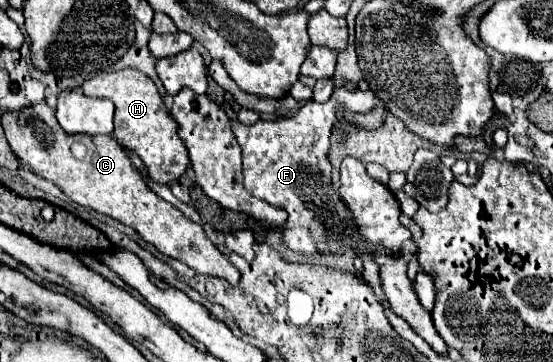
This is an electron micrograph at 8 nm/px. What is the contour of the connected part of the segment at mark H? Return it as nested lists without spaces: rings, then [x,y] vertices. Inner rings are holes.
[[[132,68],[110,72],[110,74],[98,74],[82,84],[82,92],[86,96],[110,98],[114,102],[116,106],[114,138],[142,158],[154,182],[158,184],[178,182],[180,176],[190,168],[192,162],[188,150],[184,148],[178,136],[176,120],[172,120],[156,84],[146,74]]]

